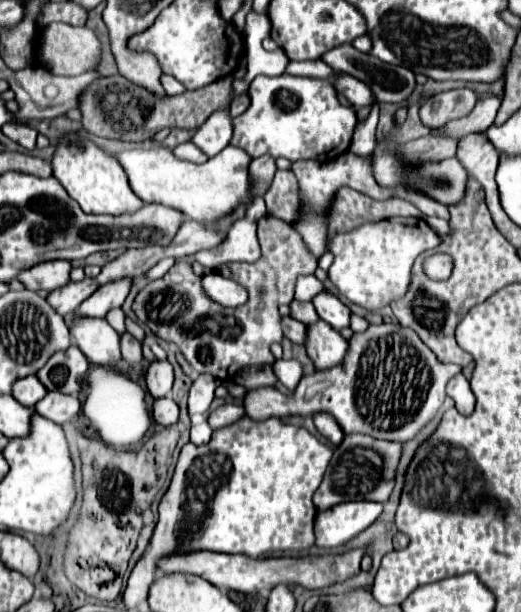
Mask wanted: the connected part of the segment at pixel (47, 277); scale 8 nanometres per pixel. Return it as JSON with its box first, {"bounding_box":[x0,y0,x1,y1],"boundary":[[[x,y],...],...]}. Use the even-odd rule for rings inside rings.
{"bounding_box":[19,260,71,292],"boundary":[[[53,260],[53,262],[41,262],[29,270],[25,270],[19,280],[29,288],[29,290],[47,290],[53,292],[69,282],[69,272],[71,272],[71,262],[67,260]]]}

